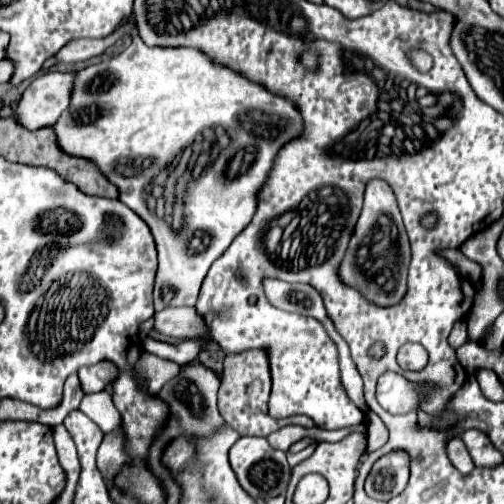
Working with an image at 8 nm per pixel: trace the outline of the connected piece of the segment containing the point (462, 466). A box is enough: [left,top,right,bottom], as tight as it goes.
[447,437,475,473]

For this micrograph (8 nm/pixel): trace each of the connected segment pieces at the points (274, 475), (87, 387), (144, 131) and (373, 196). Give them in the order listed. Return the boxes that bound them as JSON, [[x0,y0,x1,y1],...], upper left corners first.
[[229,437,291,499],[79,361,119,393],[53,37,301,309],[339,179,409,307]]

